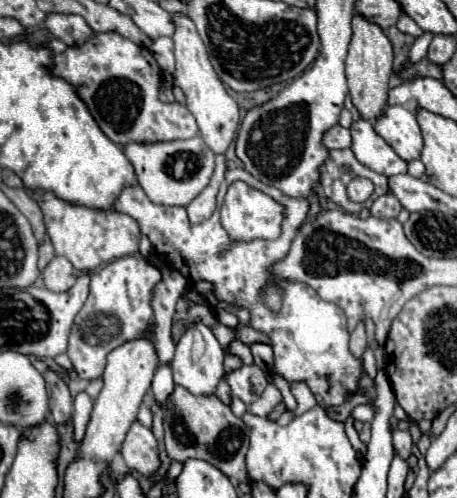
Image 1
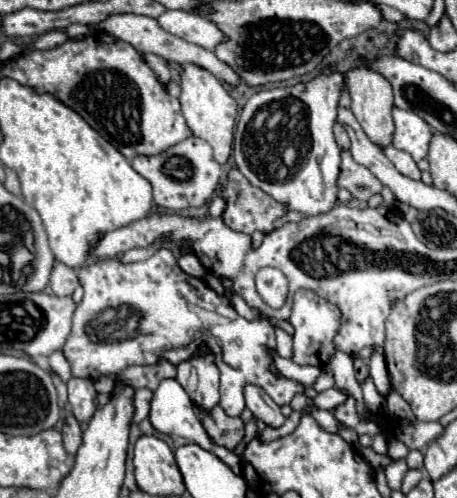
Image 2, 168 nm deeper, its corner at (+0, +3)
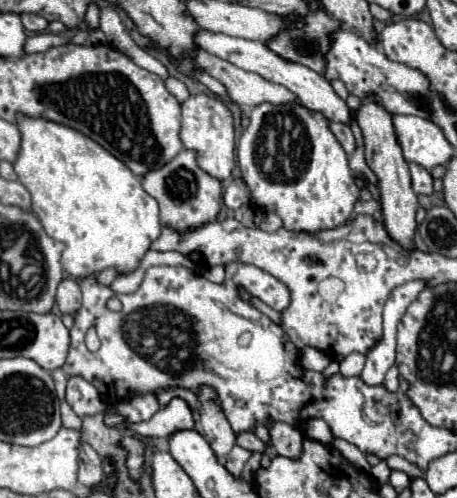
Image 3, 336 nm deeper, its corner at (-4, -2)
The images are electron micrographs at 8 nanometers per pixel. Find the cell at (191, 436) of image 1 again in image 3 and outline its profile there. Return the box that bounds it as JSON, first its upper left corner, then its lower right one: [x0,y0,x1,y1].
[236,432,266,452]

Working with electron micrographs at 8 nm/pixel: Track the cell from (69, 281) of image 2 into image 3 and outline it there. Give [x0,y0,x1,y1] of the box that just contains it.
[56,280,82,314]

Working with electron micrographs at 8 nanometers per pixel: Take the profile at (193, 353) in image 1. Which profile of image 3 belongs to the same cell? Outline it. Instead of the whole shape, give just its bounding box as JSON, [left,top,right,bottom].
[198,390,236,458]

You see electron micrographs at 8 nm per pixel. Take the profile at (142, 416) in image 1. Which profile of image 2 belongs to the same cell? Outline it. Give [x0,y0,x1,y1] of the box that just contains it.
[134,389,152,425]

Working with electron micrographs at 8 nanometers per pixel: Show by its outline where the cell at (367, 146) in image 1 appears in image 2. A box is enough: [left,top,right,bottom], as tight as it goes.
[382,145,420,179]

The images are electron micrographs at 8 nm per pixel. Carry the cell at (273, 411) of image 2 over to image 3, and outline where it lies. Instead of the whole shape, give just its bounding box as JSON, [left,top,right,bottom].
[270,422,304,460]

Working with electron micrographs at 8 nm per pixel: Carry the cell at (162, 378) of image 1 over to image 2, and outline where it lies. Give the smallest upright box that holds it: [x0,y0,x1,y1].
[150,379,242,475]

